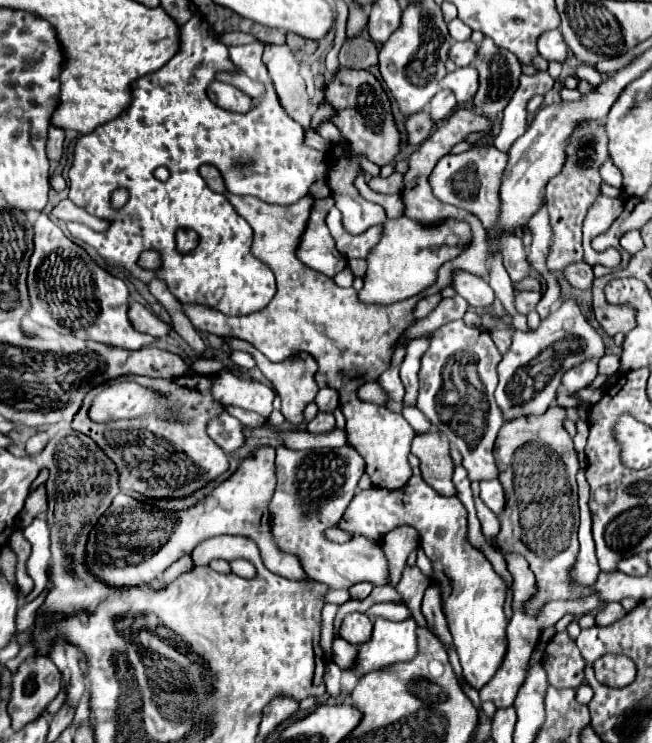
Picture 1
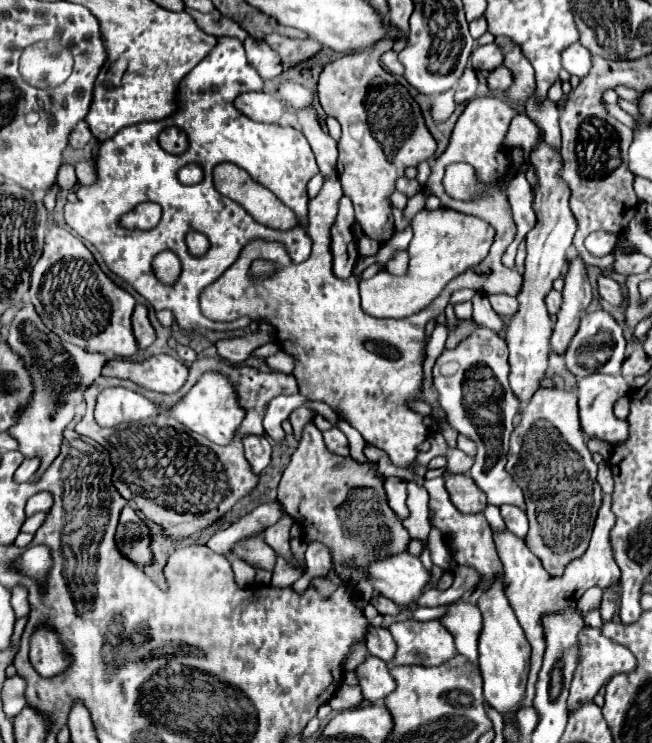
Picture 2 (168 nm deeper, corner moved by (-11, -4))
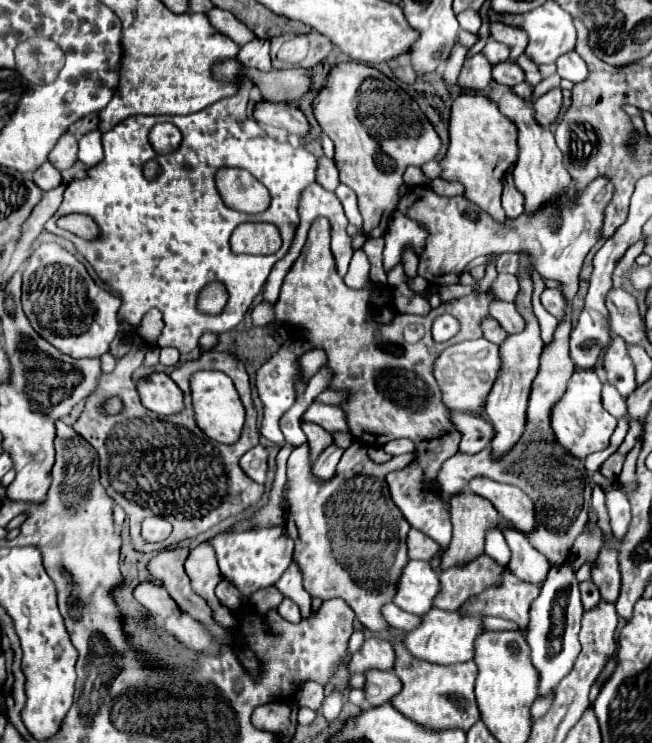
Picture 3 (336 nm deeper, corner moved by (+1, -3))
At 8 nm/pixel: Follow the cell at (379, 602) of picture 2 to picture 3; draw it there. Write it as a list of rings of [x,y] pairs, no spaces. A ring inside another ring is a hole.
[[[394,603],[384,605],[382,613],[384,613],[386,621],[388,621],[392,627],[402,629],[402,631],[406,631],[406,633],[408,633],[408,631],[412,631],[412,629],[416,629],[416,627],[420,625],[420,617],[418,617],[418,615],[406,613],[406,611],[402,611],[400,607],[396,607]]]

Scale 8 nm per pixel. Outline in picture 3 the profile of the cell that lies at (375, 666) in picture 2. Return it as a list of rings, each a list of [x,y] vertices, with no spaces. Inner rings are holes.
[[[368,671],[366,673],[366,701],[372,707],[390,703],[392,697],[402,689],[400,679],[390,671]]]

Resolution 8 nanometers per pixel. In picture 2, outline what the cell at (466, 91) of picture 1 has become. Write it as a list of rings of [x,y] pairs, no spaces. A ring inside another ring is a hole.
[[[494,68],[492,72],[486,74],[486,84],[490,90],[496,90],[496,92],[502,92],[506,90],[510,84],[512,84],[512,76],[506,68]]]

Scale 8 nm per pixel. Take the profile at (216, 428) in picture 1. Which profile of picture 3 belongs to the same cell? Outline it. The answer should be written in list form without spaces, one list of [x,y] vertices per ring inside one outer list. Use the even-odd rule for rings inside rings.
[[[262,445],[250,449],[246,455],[242,455],[240,467],[244,469],[244,473],[250,479],[264,485],[266,483],[266,473],[268,473],[268,453],[266,453],[266,449]]]

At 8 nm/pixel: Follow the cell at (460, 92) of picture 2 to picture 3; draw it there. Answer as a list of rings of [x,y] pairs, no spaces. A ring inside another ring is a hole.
[[[478,53],[464,63],[458,83],[476,91],[486,91],[490,79],[492,79],[492,63],[482,53]]]

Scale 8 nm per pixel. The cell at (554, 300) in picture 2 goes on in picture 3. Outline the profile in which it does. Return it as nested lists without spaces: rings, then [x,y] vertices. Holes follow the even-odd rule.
[[[546,289],[542,293],[542,305],[548,313],[552,313],[558,321],[562,321],[566,317],[566,313],[570,311],[568,301],[564,299],[564,293],[560,289]]]

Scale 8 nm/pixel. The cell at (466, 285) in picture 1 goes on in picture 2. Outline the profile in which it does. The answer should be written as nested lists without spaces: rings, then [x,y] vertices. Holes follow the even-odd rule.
[[[494,294],[494,296],[488,296],[488,300],[498,316],[512,316],[518,308],[518,300],[506,294]]]

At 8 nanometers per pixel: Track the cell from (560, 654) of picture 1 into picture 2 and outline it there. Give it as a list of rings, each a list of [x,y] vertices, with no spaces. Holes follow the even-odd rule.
[[[584,628],[578,636],[580,644],[580,662],[574,672],[574,680],[570,686],[570,696],[568,696],[568,710],[576,708],[584,700],[592,700],[596,692],[616,674],[632,674],[636,670],[636,658],[632,652],[600,634],[600,628]]]

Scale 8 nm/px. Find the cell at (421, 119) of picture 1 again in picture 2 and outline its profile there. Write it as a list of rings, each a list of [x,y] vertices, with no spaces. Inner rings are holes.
[[[448,90],[436,98],[432,98],[432,108],[430,108],[430,114],[432,114],[432,120],[434,124],[442,124],[446,122],[452,112],[454,112],[456,104],[454,104],[454,90]]]

